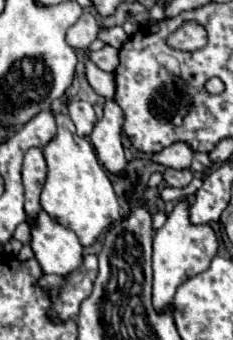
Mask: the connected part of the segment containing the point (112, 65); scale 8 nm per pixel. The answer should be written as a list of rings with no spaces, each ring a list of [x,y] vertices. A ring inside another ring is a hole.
[[[109,44],[105,48],[101,48],[101,50],[97,50],[97,52],[91,52],[89,56],[105,72],[113,72],[117,68],[117,64],[119,64],[119,50],[109,46]]]

